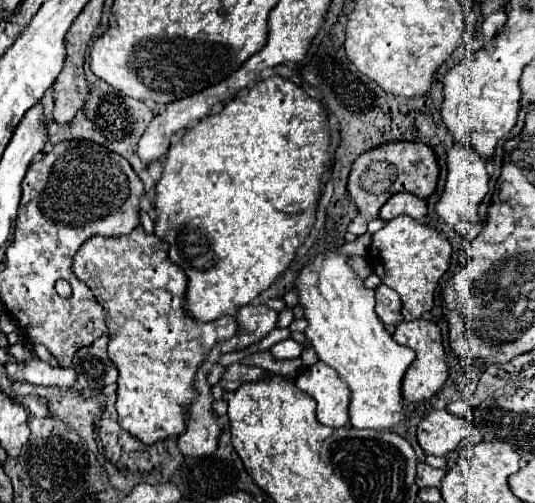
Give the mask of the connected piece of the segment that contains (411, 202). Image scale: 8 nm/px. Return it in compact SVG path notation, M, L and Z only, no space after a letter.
M408 192L408 194L390 196L386 200L386 204L380 208L380 218L382 220L392 220L400 214L408 214L414 220L422 220L426 216L426 202Z

